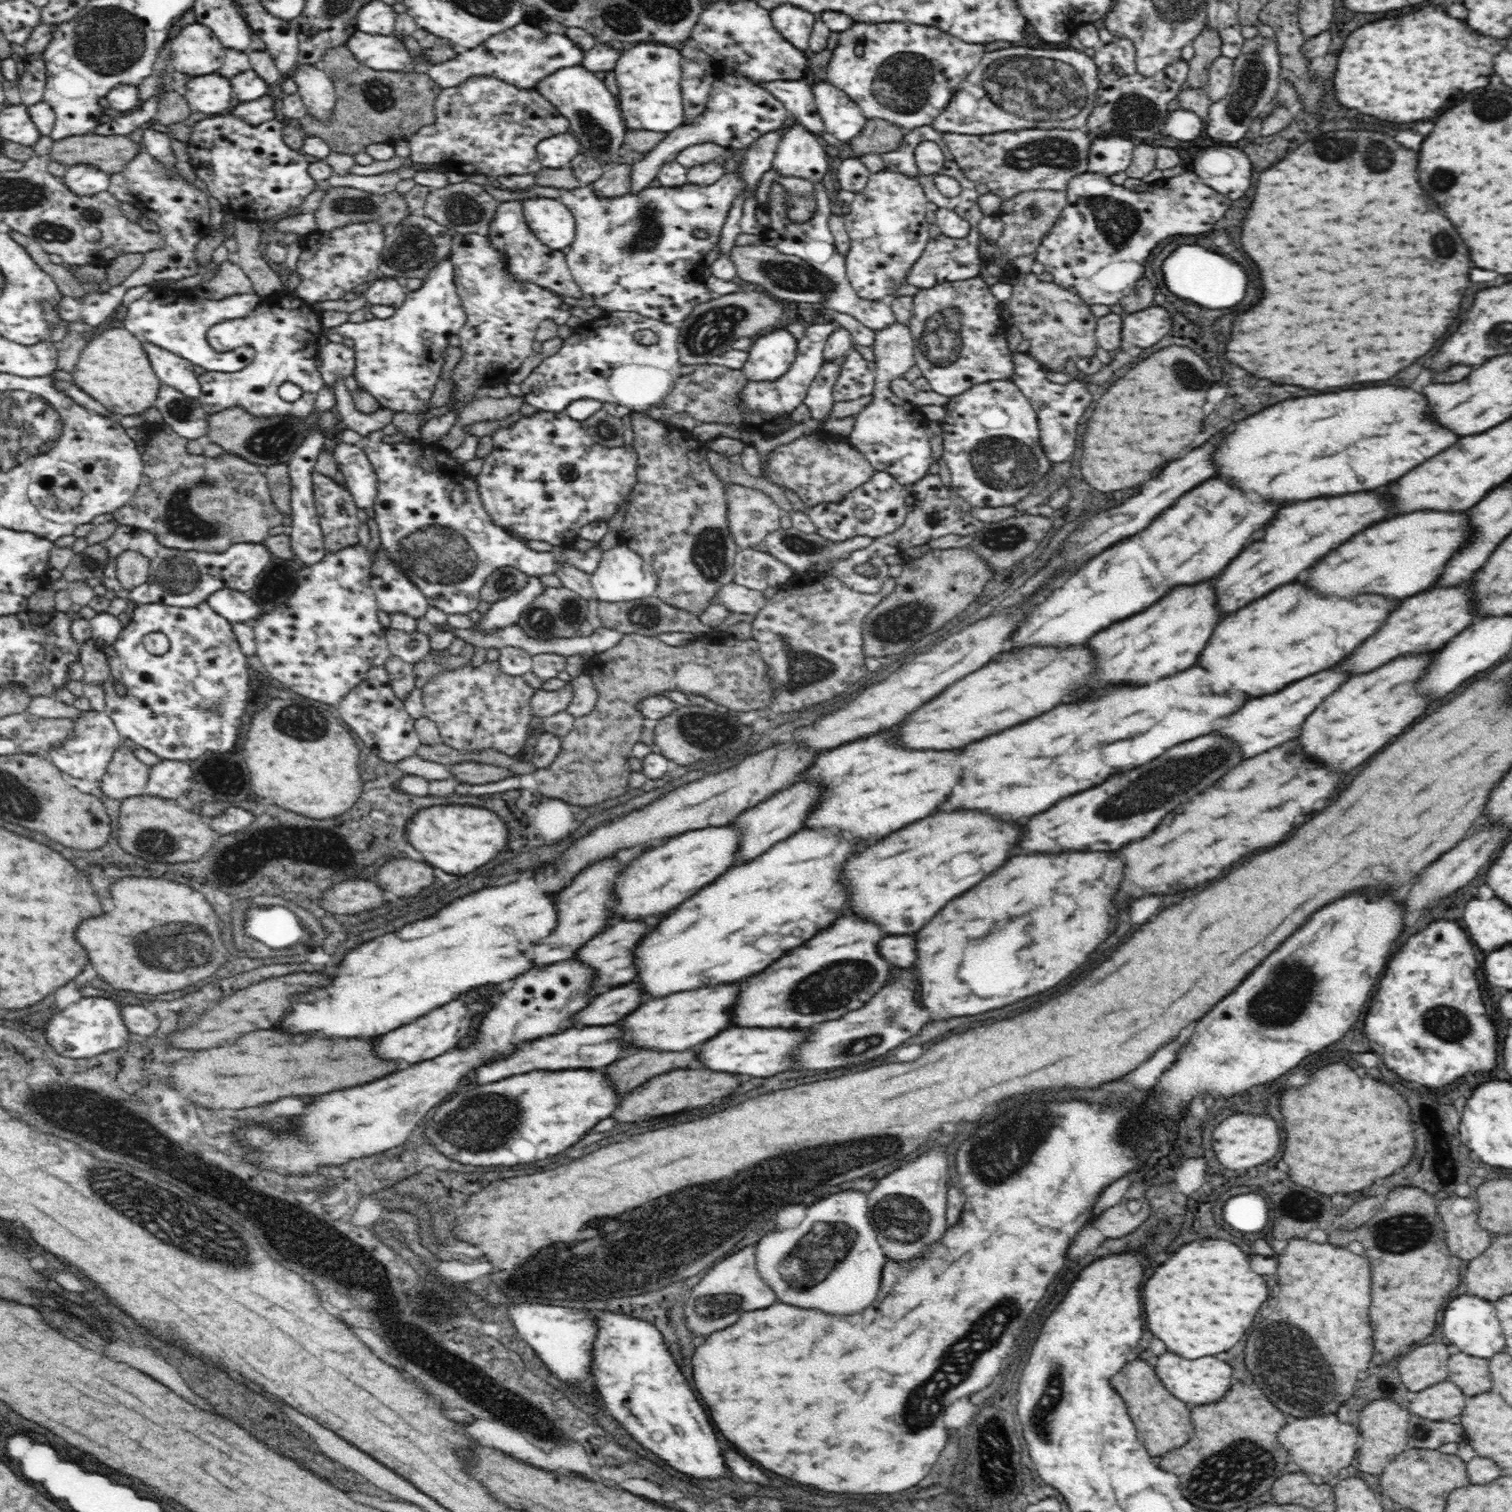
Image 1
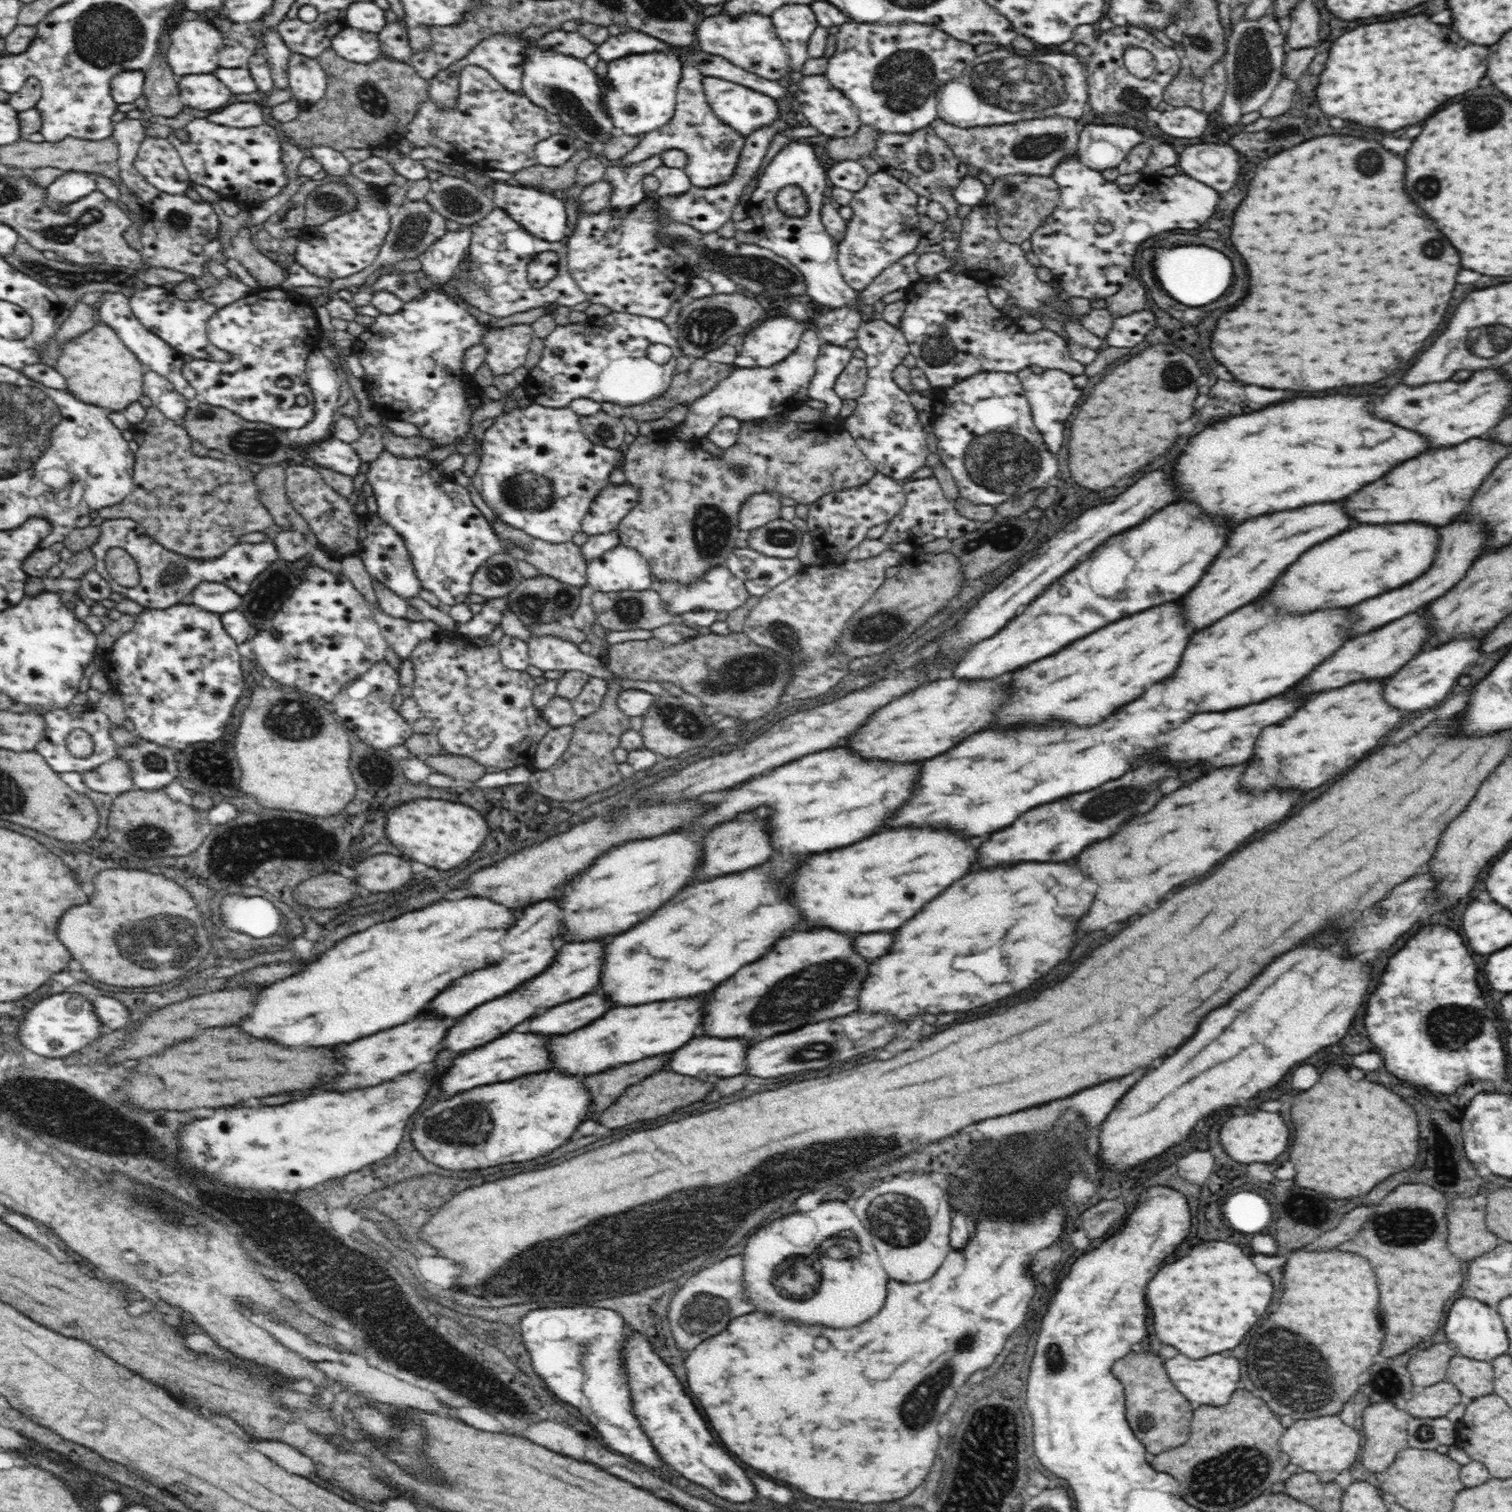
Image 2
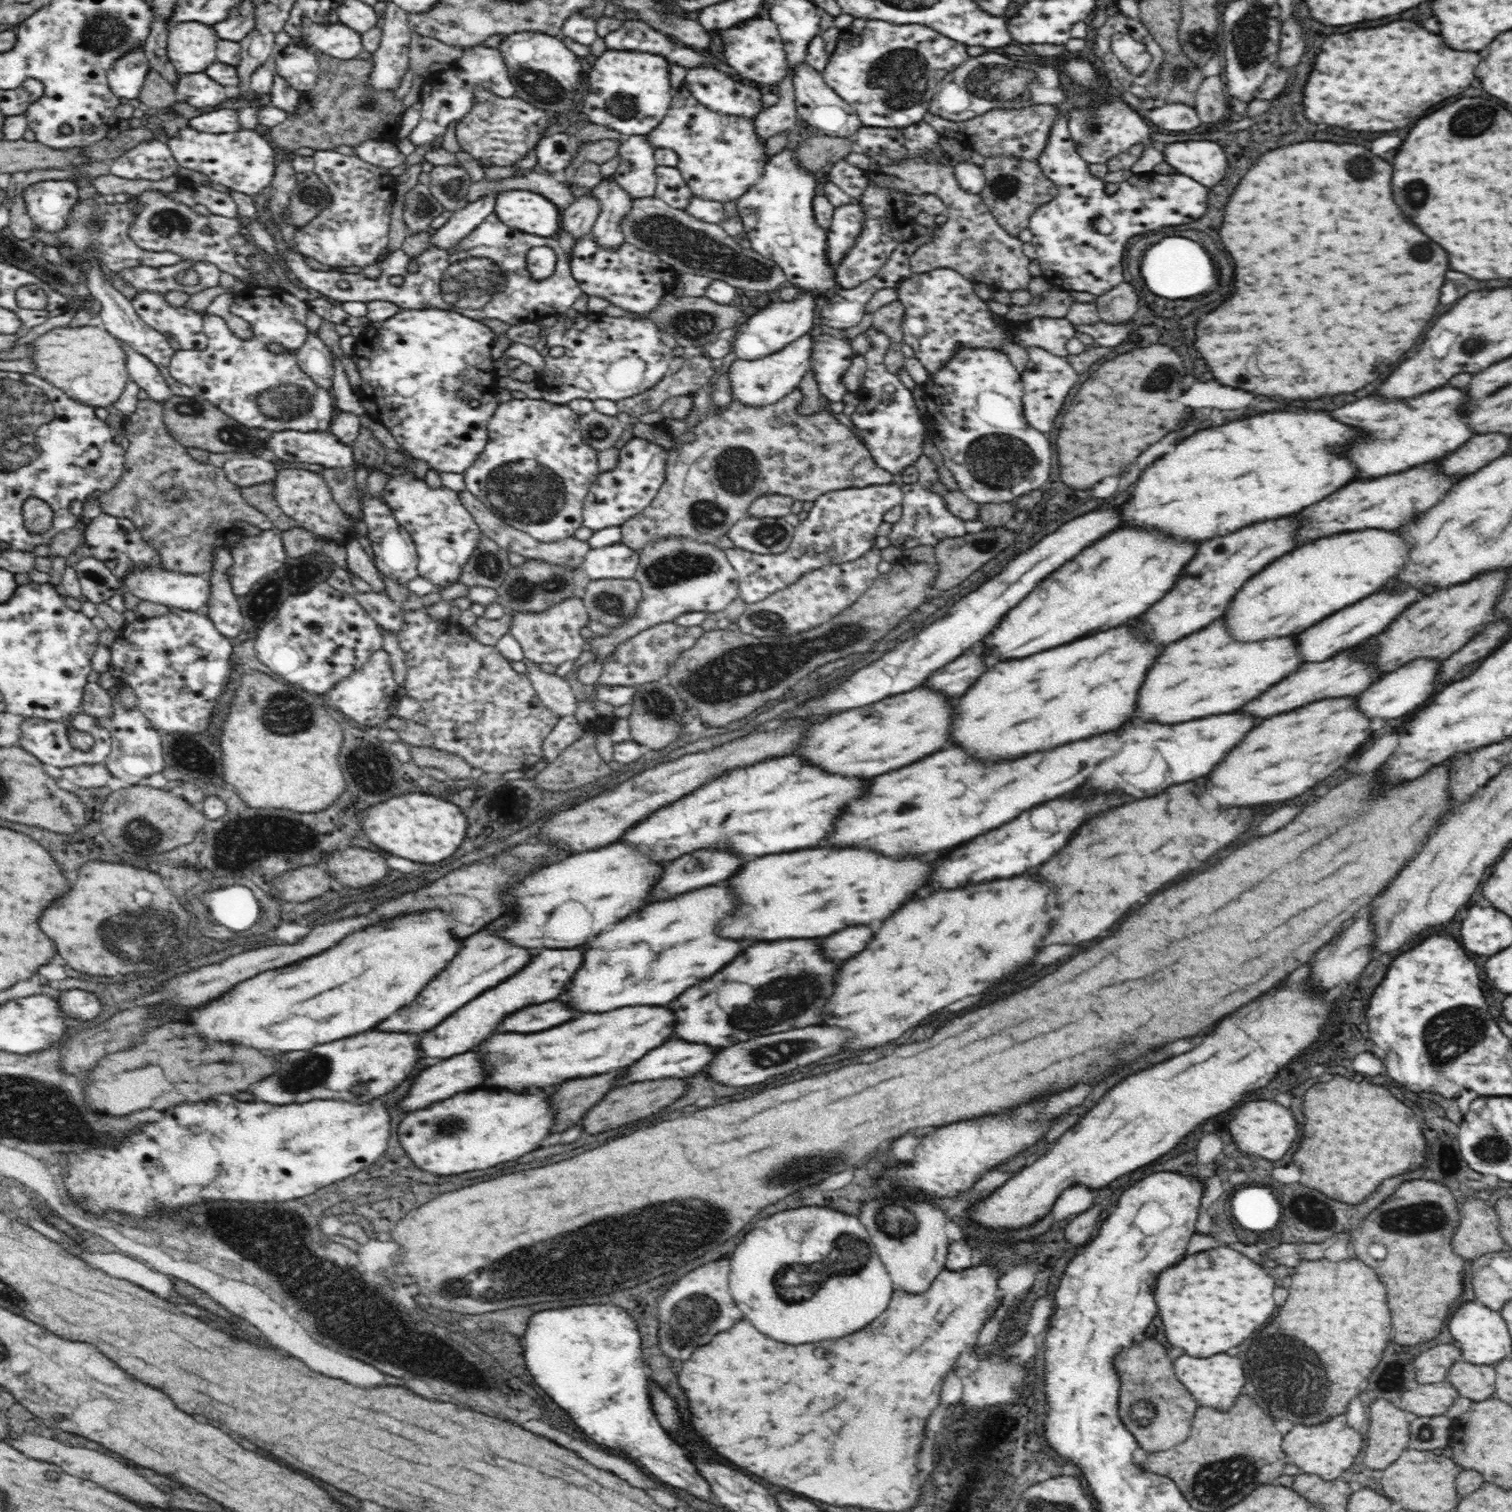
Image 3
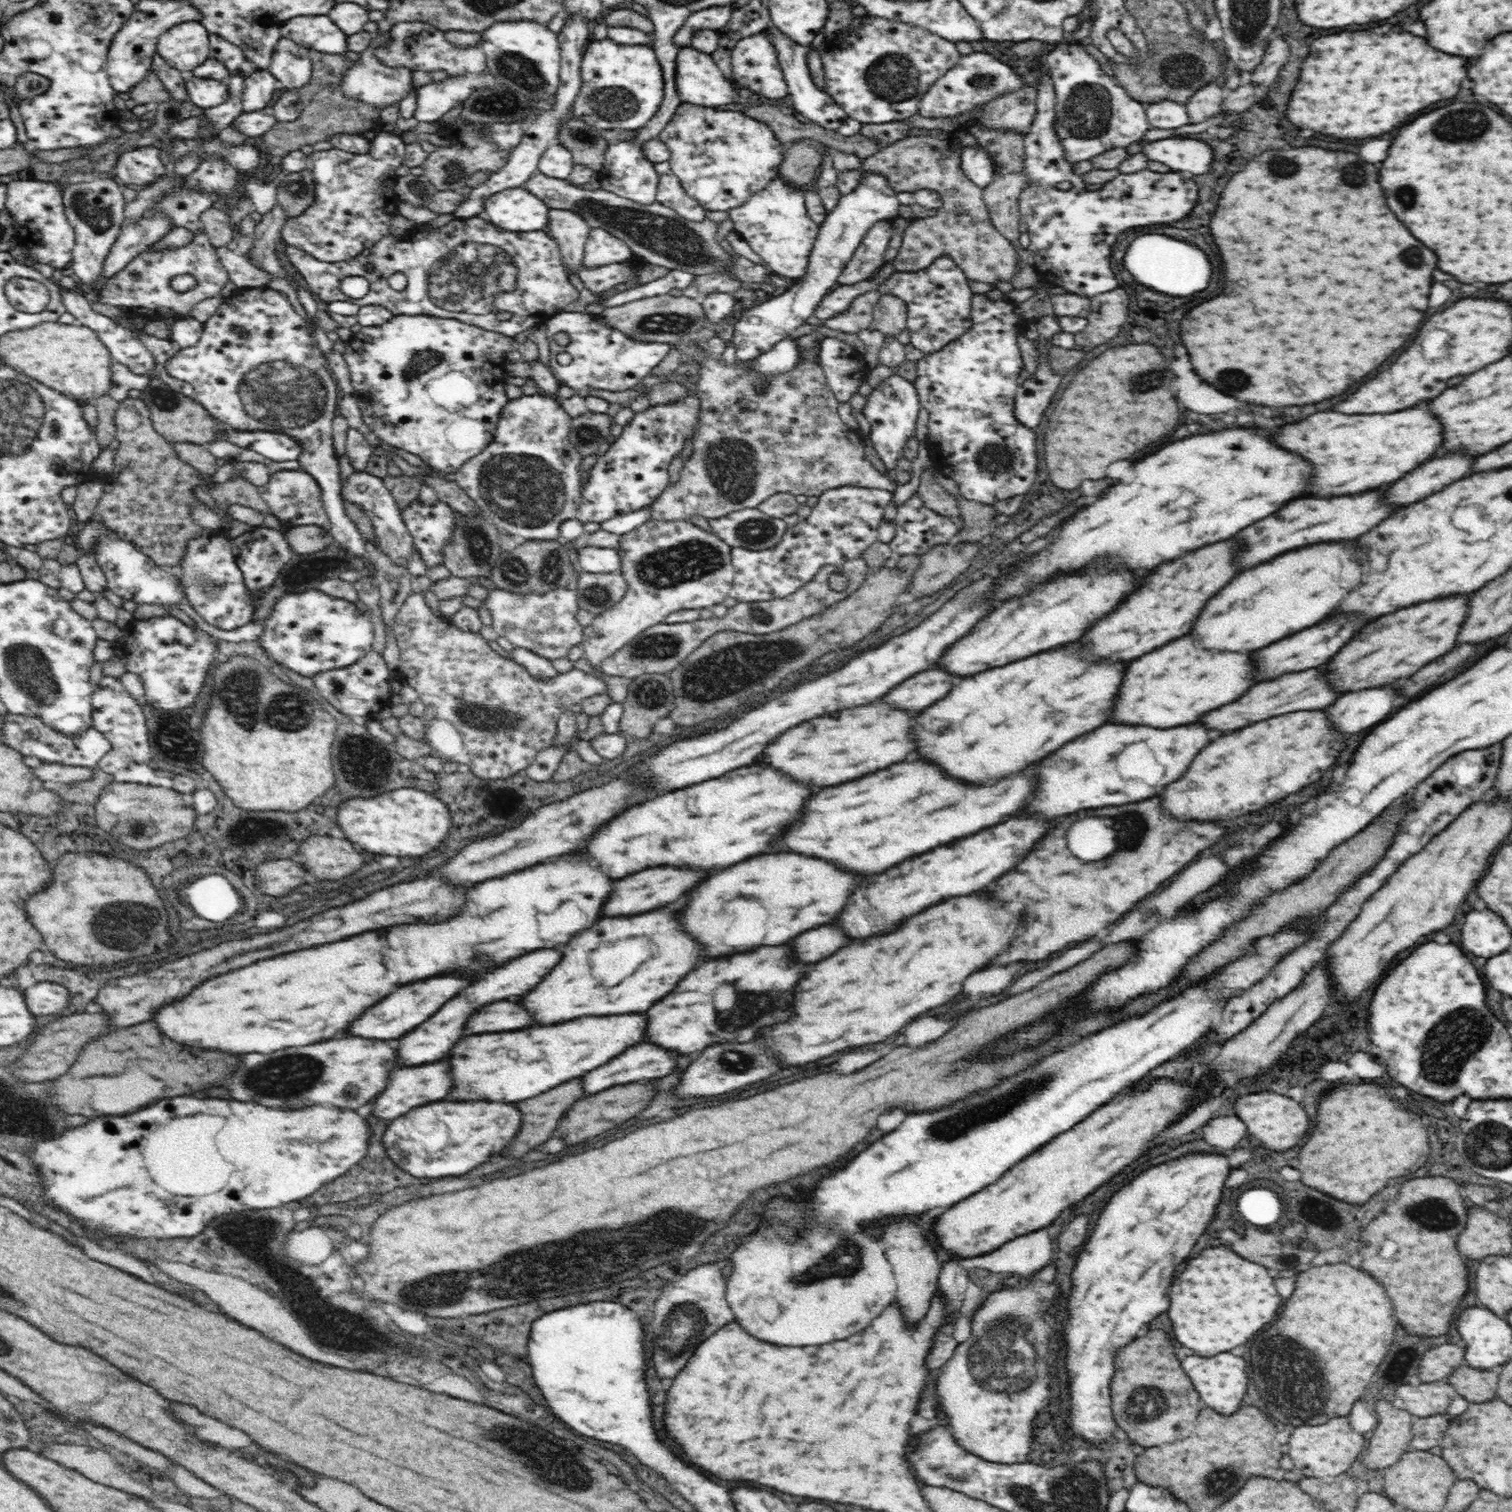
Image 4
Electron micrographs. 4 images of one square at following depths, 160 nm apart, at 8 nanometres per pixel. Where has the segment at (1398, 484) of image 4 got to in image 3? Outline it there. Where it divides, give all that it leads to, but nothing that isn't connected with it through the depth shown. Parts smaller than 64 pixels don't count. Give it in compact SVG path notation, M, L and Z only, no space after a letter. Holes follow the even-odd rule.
M1484 434L1472 436L1470 444L1462 444L1456 452L1446 458L1446 474L1454 476L1454 472L1476 472L1502 456L1510 446L1510 436L1504 434Z

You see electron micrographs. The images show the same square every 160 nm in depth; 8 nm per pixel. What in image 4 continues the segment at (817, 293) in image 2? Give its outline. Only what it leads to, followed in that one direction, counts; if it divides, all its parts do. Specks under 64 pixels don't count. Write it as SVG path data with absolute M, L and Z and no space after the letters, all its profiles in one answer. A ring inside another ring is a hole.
M778 176L742 206L728 212L729 220L734 224L734 232L770 265L775 274L790 283L806 274L810 253L819 232L819 225L809 218L806 211L802 194L804 190L790 187Z

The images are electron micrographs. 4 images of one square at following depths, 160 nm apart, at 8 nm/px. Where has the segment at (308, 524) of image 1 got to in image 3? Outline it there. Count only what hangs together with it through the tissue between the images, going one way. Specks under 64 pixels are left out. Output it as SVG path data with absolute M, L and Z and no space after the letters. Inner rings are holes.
M312 308L306 312L306 327L309 328L308 340L298 349L296 356L302 371L322 388L331 390L333 370L332 352L317 335L323 319Z

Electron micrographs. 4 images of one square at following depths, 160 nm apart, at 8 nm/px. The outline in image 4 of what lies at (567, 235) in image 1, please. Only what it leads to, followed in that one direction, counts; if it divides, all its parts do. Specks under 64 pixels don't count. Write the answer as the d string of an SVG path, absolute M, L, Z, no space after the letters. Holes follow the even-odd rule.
M522 187L496 192L482 207L488 214L486 220L506 231L545 231L549 224L549 206Z

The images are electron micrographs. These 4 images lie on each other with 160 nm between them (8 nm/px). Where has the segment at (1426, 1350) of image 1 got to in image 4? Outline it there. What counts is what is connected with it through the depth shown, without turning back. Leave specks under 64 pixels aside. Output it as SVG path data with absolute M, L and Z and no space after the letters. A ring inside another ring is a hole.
M1442 1344L1428 1350L1420 1362L1420 1380L1422 1383L1436 1382L1446 1378L1454 1368L1458 1368L1464 1360L1464 1348L1454 1344Z

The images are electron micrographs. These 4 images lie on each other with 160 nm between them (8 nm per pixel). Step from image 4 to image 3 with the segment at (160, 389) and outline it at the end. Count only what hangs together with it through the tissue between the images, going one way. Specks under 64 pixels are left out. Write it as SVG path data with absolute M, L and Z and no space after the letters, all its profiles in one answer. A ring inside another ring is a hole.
M172 395L159 403L162 405L162 420L165 421L166 431L186 448L200 448L210 452L230 454L238 452L247 456L252 450L264 449L266 438L272 434L269 429L250 428L230 418L212 403L199 397L184 397Z

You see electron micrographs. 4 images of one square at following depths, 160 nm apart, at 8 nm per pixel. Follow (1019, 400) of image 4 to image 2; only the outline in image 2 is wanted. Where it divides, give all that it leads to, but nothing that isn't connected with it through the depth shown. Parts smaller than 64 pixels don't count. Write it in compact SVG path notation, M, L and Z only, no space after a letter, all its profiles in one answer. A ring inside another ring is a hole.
M1024 368L1017 372L1018 378L1022 381L1023 392L1030 403L1031 418L1034 425L1044 436L1044 442L1048 444L1050 452L1058 452L1066 440L1066 422L1070 418L1070 412L1074 412L1080 396L1082 396L1082 386L1088 386L1088 378L1085 374L1070 375L1069 372L1058 371L1056 369L1043 369L1036 373L1030 368Z

